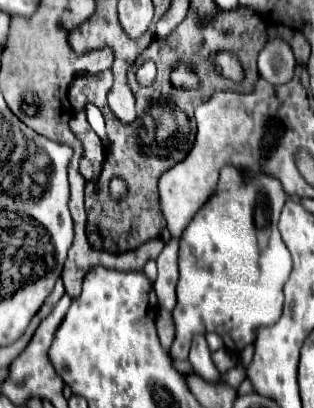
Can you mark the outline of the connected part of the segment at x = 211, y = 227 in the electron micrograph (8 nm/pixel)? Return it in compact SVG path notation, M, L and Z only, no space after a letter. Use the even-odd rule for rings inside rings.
M224 166L224 170L220 170L220 190L216 190L216 194L212 194L212 198L196 212L196 218L192 218L192 222L186 226L180 238L180 250L178 250L180 280L176 286L178 302L172 312L176 338L169 349L171 356L178 360L186 360L192 338L204 332L216 332L220 338L224 338L226 350L238 354L256 340L258 328L272 326L278 322L284 302L282 286L292 270L292 258L278 232L278 216L284 202L286 194L278 178L268 178L268 174L256 174L256 178L248 178L246 170L236 170L236 166ZM260 202L262 202L262 216L260 216L262 220L256 220L256 206Z

